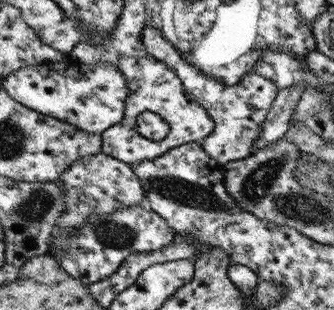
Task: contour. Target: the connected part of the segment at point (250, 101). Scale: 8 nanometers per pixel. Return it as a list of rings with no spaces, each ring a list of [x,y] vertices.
[[[151,21],[145,22],[145,31],[141,35],[141,40],[153,58],[165,62],[169,68],[176,71],[176,74],[181,77],[187,93],[195,101],[200,102],[208,110],[212,120],[216,122],[216,131],[202,144],[205,153],[217,158],[217,161],[222,164],[249,157],[253,153],[255,141],[261,135],[265,115],[269,113],[271,103],[275,101],[280,90],[276,82],[255,72],[245,73],[239,84],[228,86],[223,82],[218,82],[214,77],[199,73],[193,65],[189,65],[185,59],[181,59],[181,54],[177,53],[177,49],[169,41],[161,37],[161,33],[153,27]]]

